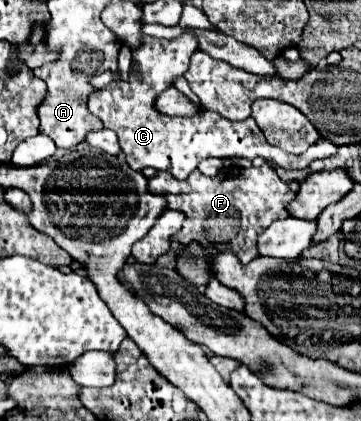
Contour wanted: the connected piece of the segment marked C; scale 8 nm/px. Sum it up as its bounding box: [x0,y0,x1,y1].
[88,34,336,180]

